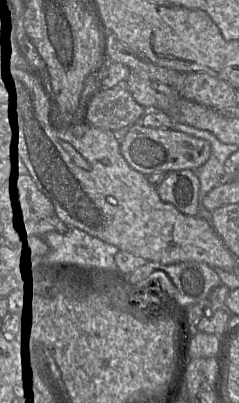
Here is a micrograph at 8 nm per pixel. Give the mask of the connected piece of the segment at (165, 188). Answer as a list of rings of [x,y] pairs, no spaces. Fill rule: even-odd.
[[[179,170],[168,172],[165,180],[156,188],[162,201],[174,205],[181,213],[198,216],[200,208],[200,181],[195,171]]]

